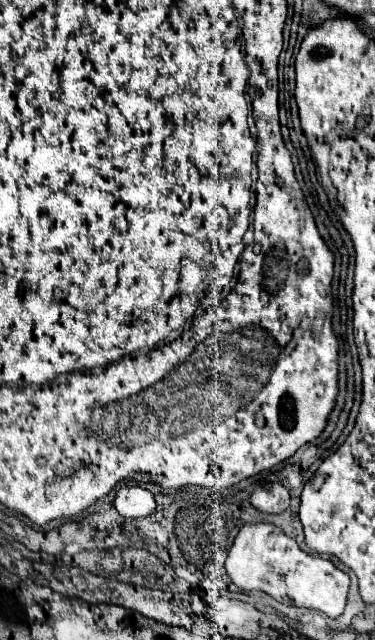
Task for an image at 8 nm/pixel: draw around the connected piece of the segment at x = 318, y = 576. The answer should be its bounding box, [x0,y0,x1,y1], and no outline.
[226,523,348,619]

